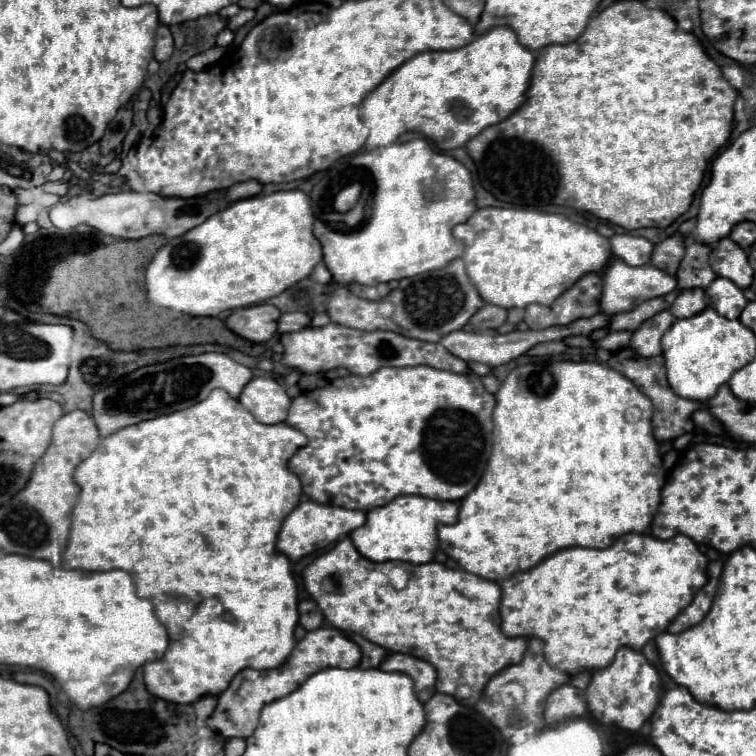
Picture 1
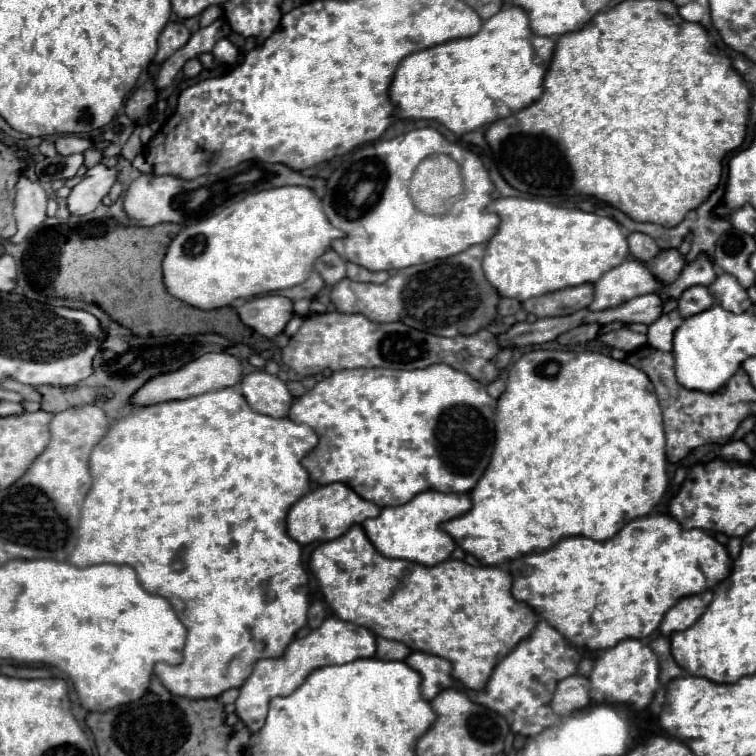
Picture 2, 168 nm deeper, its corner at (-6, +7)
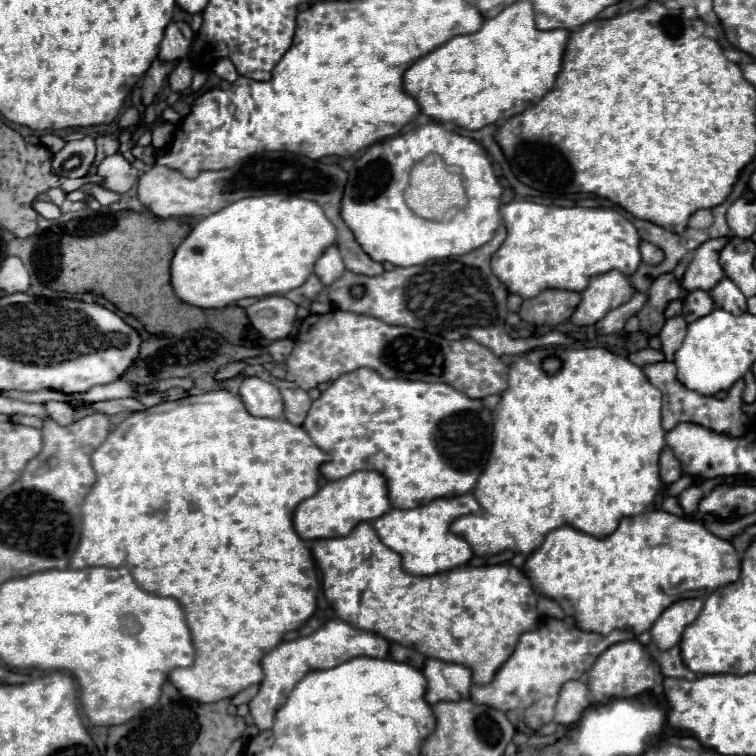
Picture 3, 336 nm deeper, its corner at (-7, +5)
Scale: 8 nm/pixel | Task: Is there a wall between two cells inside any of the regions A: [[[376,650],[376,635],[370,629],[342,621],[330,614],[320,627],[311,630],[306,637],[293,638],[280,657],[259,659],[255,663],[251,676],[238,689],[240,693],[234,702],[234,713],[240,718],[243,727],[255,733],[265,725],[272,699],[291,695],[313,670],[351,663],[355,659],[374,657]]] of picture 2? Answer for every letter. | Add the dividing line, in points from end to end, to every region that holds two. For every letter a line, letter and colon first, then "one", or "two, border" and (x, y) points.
A: one

